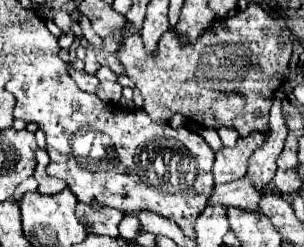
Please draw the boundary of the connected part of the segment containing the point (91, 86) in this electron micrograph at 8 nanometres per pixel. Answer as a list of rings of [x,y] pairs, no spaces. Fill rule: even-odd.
[[[69,66],[69,74],[71,78],[77,82],[77,86],[81,90],[87,90],[87,92],[97,92],[97,86],[99,86],[99,78],[95,74],[87,74],[85,70],[75,70],[73,66]]]

